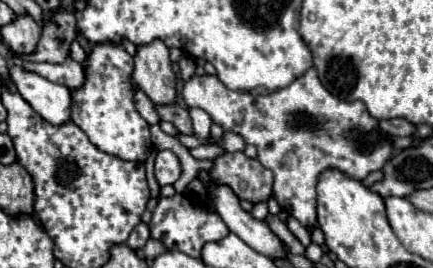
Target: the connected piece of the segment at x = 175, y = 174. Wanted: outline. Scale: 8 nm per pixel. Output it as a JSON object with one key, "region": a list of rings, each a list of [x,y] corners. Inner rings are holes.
{"region":[[[158,151],[154,169],[156,169],[156,179],[158,179],[160,187],[174,185],[182,175],[182,165],[172,151]]]}

